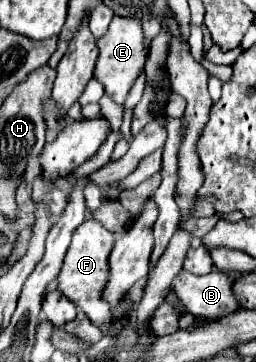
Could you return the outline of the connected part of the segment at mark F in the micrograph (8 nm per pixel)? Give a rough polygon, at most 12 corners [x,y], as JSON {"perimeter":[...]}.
{"perimeter":[[96,219],[72,235],[58,291],[102,327],[124,315],[102,299],[114,235]]}

